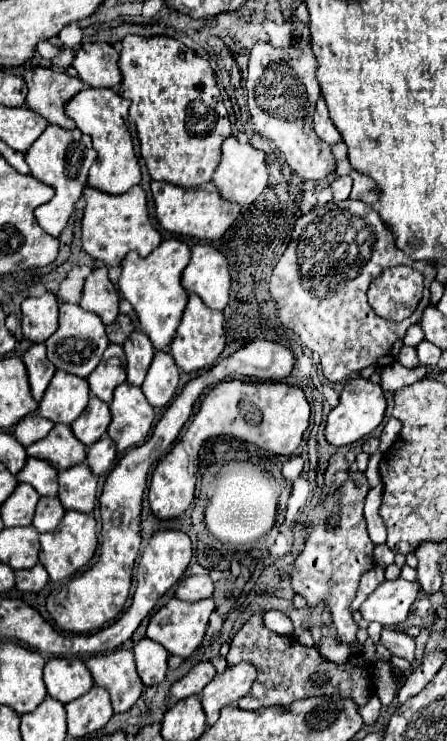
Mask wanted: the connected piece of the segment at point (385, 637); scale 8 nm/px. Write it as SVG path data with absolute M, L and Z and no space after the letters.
M383 628L381 632L381 644L393 654L393 656L399 656L399 658L405 658L409 662L413 662L413 650L415 650L415 640L397 632L397 630L391 630L391 628Z

